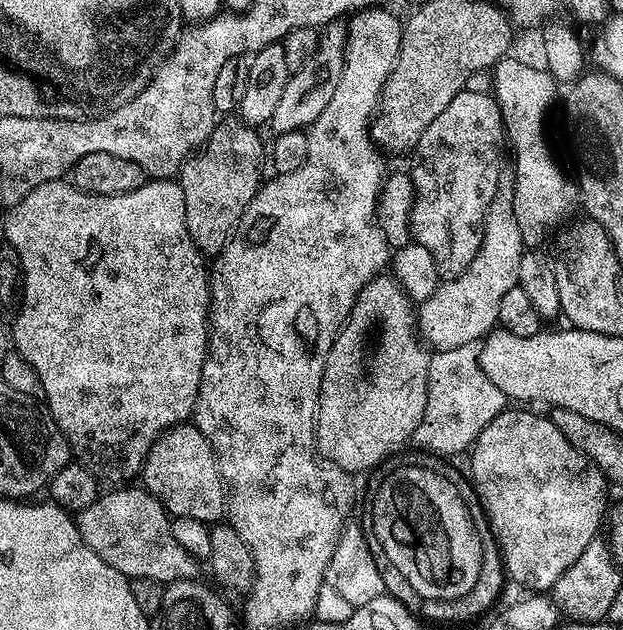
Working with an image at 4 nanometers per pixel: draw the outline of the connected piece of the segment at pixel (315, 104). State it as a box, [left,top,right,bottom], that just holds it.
[268,20,347,135]

